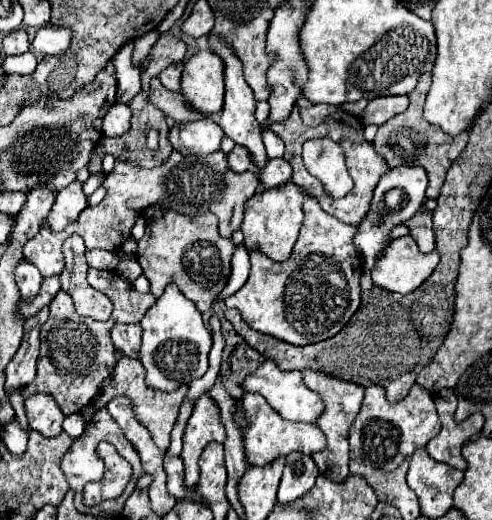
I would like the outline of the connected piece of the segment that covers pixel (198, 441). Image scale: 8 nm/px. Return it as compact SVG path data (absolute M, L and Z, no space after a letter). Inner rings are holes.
M207 392L201 394L195 400L193 414L185 426L183 436L183 464L185 464L185 486L193 488L199 480L199 454L205 450L205 446L213 440L225 442L227 434L223 434L223 422L219 422L219 408L211 398L207 398Z

